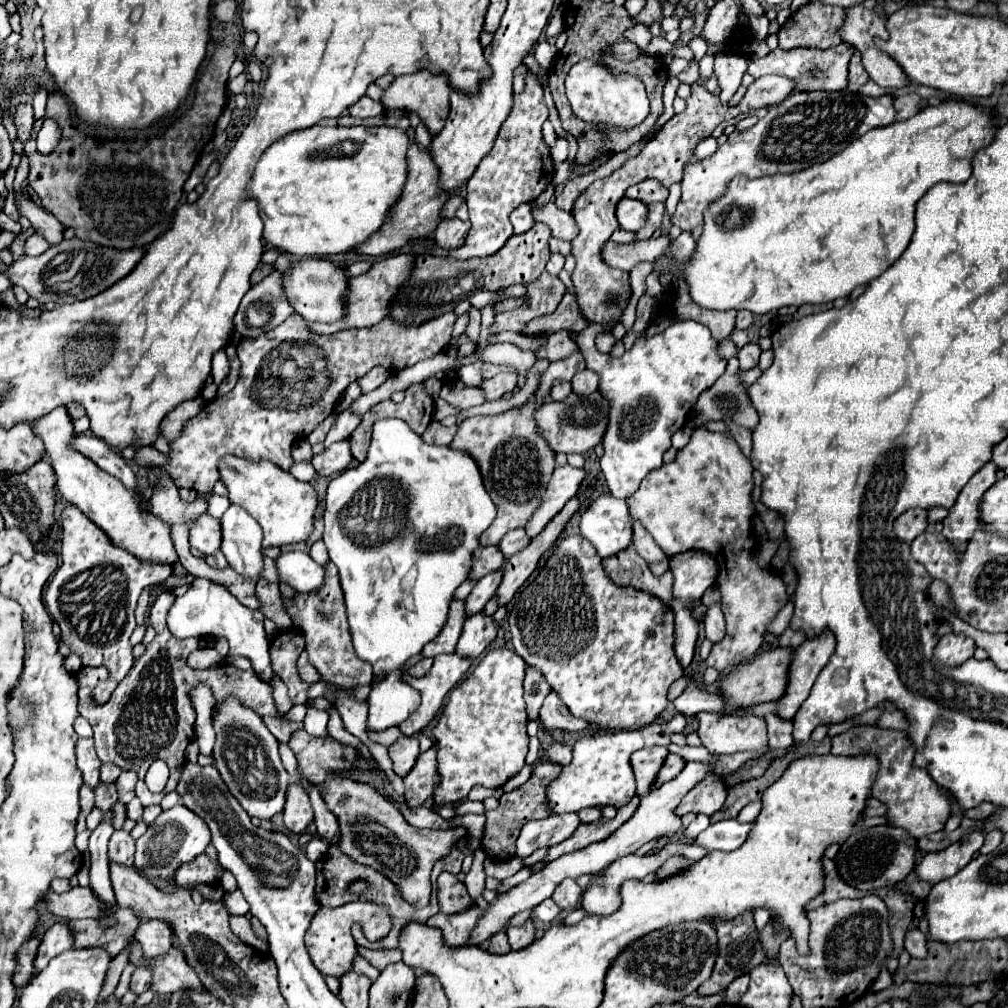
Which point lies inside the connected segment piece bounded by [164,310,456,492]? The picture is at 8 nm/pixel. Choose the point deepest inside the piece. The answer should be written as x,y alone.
272,405

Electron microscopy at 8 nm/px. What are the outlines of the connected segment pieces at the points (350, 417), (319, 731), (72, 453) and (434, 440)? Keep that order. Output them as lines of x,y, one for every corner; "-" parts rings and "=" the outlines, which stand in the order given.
350,410
342,412
342,414
336,418
334,426
330,428
330,432
328,432
326,440
324,440
324,446
328,448
332,442
338,442
338,440
342,440
342,438
348,438
358,424
360,424
360,416
352,414
=
308,708
308,714
304,718
304,730
312,736
328,736
326,730
326,722
328,722
328,712
316,710
316,708
=
58,406
52,412
48,412
46,416
42,416
40,420
34,420
32,428
34,428
34,434
44,442
48,460
56,474
56,488
64,500
78,506
118,546
126,548
128,552
134,552
138,558
158,560
158,562
166,562
166,564
174,564
178,560
176,550
170,540
170,528
158,516
144,514
138,508
134,494
130,490
126,490
120,480
116,480
114,476
100,470
90,458
86,458
78,450
70,448
70,442
74,440
76,434
74,434
74,424
64,406
=
432,420
430,426
426,428
426,432
422,434
422,440
428,442
428,444
450,444
452,438
454,438
454,434
456,434
456,430
458,430
456,424
450,427
445,427
442,426
440,422

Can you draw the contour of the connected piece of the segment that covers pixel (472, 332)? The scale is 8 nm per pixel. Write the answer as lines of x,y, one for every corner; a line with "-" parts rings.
470,308
470,324
466,328
466,334
478,342
478,334
480,334
480,310

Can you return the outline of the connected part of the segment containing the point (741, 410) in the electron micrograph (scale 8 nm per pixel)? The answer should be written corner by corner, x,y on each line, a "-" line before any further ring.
730,358
726,372
700,394
694,406
696,426
704,426
712,420
720,420
720,422
734,422
748,430
756,428
758,412
746,392
740,372
742,370
738,366
738,360

